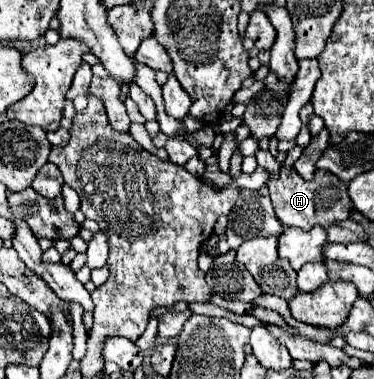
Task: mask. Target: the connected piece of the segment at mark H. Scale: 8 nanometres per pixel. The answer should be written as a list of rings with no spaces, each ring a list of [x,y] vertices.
[[[282,167],[280,179],[270,183],[270,199],[276,211],[276,217],[286,227],[300,227],[304,231],[312,229],[316,223],[328,229],[334,221],[342,221],[352,217],[354,207],[352,199],[348,195],[348,183],[338,181],[334,173],[316,169],[316,175],[312,181],[304,181],[294,167]]]

